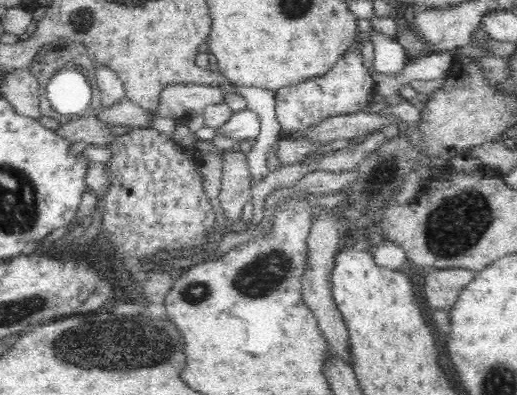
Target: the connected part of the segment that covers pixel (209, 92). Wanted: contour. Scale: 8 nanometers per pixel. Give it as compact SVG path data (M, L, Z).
M196 84L167 85L160 93L156 113L178 121L202 116L204 108L224 101L225 91L218 86Z

